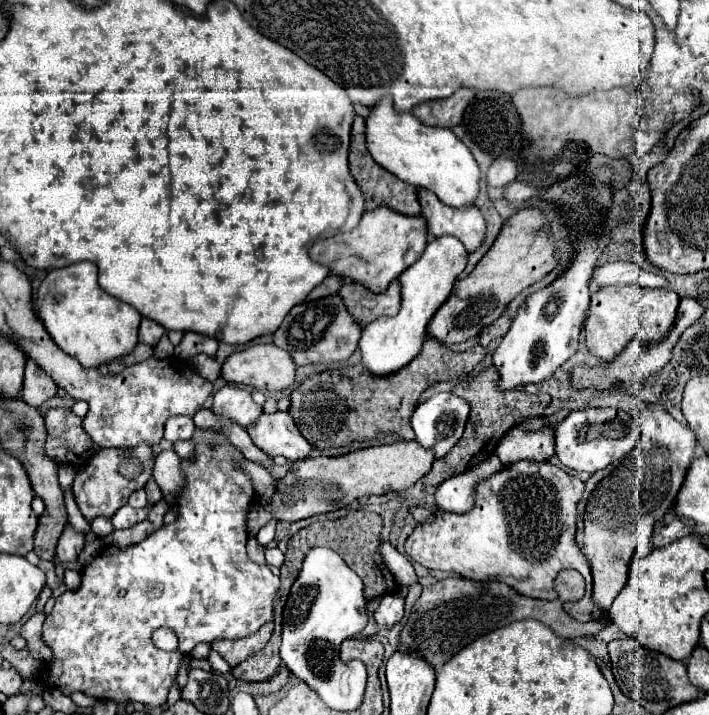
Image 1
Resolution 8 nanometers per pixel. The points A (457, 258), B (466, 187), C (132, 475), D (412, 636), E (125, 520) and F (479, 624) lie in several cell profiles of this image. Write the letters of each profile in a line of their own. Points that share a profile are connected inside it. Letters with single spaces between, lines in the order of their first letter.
A
B
C
D F
E

